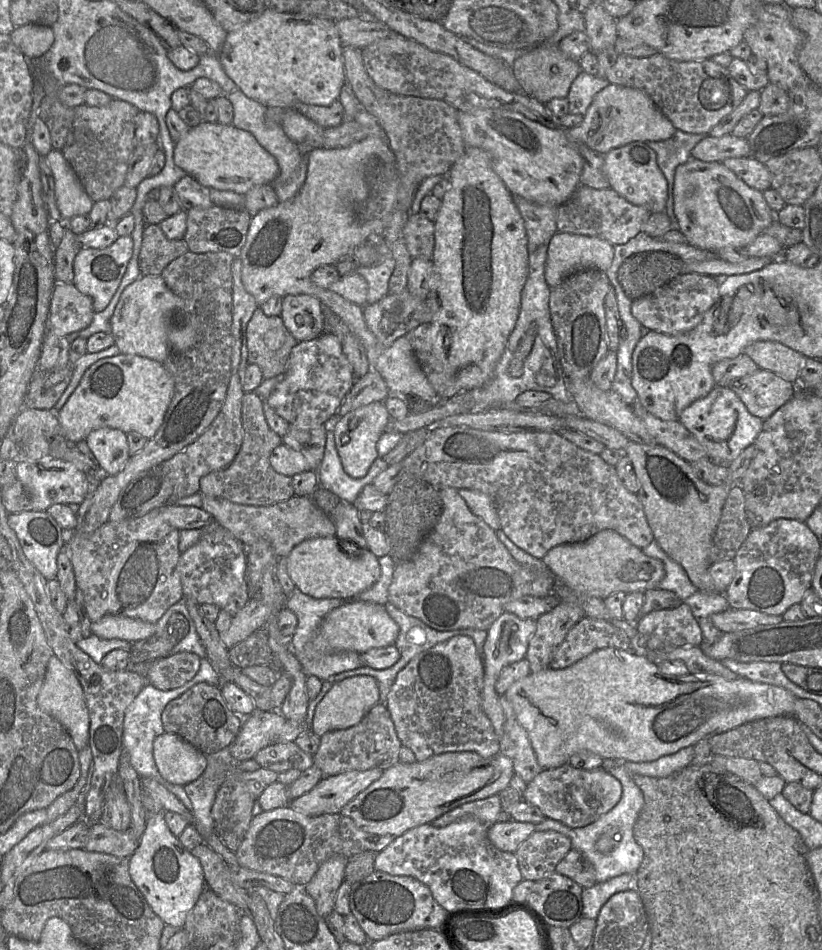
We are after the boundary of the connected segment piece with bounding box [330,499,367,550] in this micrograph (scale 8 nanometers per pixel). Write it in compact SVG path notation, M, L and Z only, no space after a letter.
M340 499L330 517L335 524L334 536L337 539L345 541L345 545L350 543L348 541L353 541L362 550L367 549L362 532L362 523L359 518L359 510L352 503Z

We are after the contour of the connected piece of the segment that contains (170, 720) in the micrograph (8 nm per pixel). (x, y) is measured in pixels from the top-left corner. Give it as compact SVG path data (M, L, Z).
M206 682L192 686L170 701L161 718L165 732L178 735L205 755L231 745L242 726L242 717L228 707L220 687Z

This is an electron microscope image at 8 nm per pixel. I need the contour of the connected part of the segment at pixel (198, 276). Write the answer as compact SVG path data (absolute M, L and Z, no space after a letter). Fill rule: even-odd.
M186 252L171 261L161 272L167 287L184 300L183 308L174 311L168 323L168 343L170 353L163 363L174 381L174 393L166 410L163 422L155 435L147 440L144 447L130 456L124 468L115 475L105 476L97 490L87 496L76 509L76 527L73 533L89 534L109 521L109 513L121 492L140 473L154 465L172 458L193 443L218 415L226 396L231 366L232 347L232 274L231 263L234 257L225 252L193 253Z

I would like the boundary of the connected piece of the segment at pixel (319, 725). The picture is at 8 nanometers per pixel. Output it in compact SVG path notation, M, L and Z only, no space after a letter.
M357 675L333 682L331 689L316 706L311 731L320 737L328 731L352 727L378 703L379 697L378 682L371 676Z

